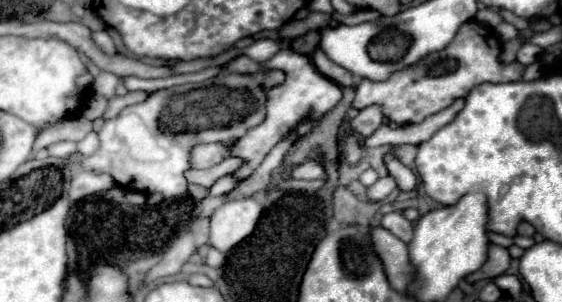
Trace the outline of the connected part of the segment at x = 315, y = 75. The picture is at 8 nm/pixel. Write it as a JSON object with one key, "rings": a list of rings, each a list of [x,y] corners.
{"rings":[[[288,47],[280,49],[274,57],[270,57],[264,63],[256,63],[246,55],[240,55],[236,59],[232,59],[228,65],[224,65],[222,73],[238,73],[238,75],[256,75],[256,73],[266,73],[266,71],[284,71],[286,79],[280,85],[274,85],[270,89],[264,89],[266,93],[266,117],[258,127],[252,127],[246,131],[246,135],[242,135],[240,139],[236,139],[234,143],[206,143],[206,145],[196,145],[192,147],[190,153],[190,165],[192,169],[208,169],[212,165],[222,163],[228,157],[240,157],[244,163],[230,173],[234,177],[234,181],[244,181],[248,179],[258,165],[264,161],[264,155],[270,153],[270,149],[274,145],[278,145],[280,139],[284,139],[286,135],[296,133],[296,137],[304,137],[308,133],[312,133],[320,121],[340,103],[342,99],[342,89],[340,85],[336,85],[334,81],[328,81],[328,77],[324,77],[314,65],[312,61],[308,61],[308,55],[300,55]]]}

